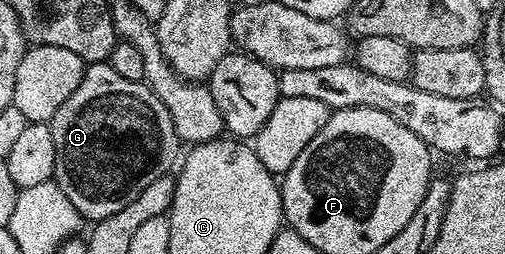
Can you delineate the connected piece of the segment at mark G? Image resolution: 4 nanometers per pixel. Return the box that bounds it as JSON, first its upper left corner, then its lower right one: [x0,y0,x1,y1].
[50,62,182,223]

